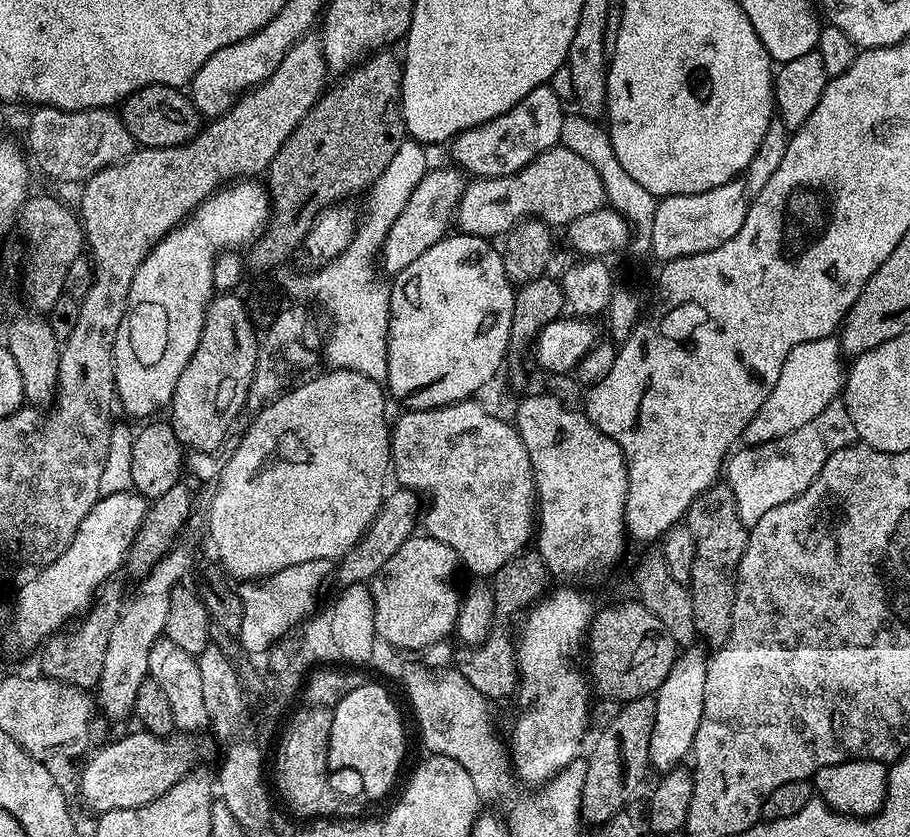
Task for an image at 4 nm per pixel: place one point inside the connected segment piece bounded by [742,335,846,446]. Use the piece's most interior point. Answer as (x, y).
(813, 375)

